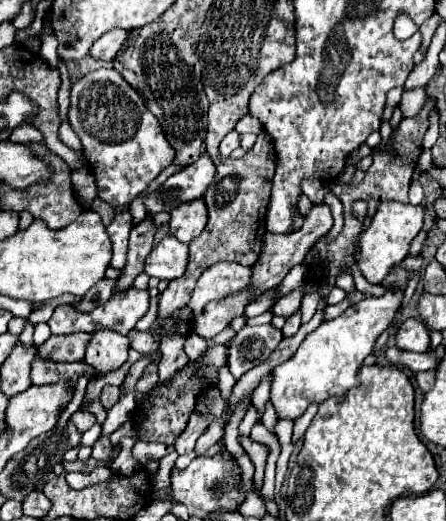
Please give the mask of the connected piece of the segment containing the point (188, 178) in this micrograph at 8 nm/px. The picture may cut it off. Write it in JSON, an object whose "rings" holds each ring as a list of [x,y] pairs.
{"rings":[[[209,155],[199,157],[195,163],[183,167],[175,175],[171,175],[159,189],[145,197],[145,207],[149,213],[173,211],[181,203],[189,203],[193,199],[203,197],[207,185],[213,181],[215,163]]]}

